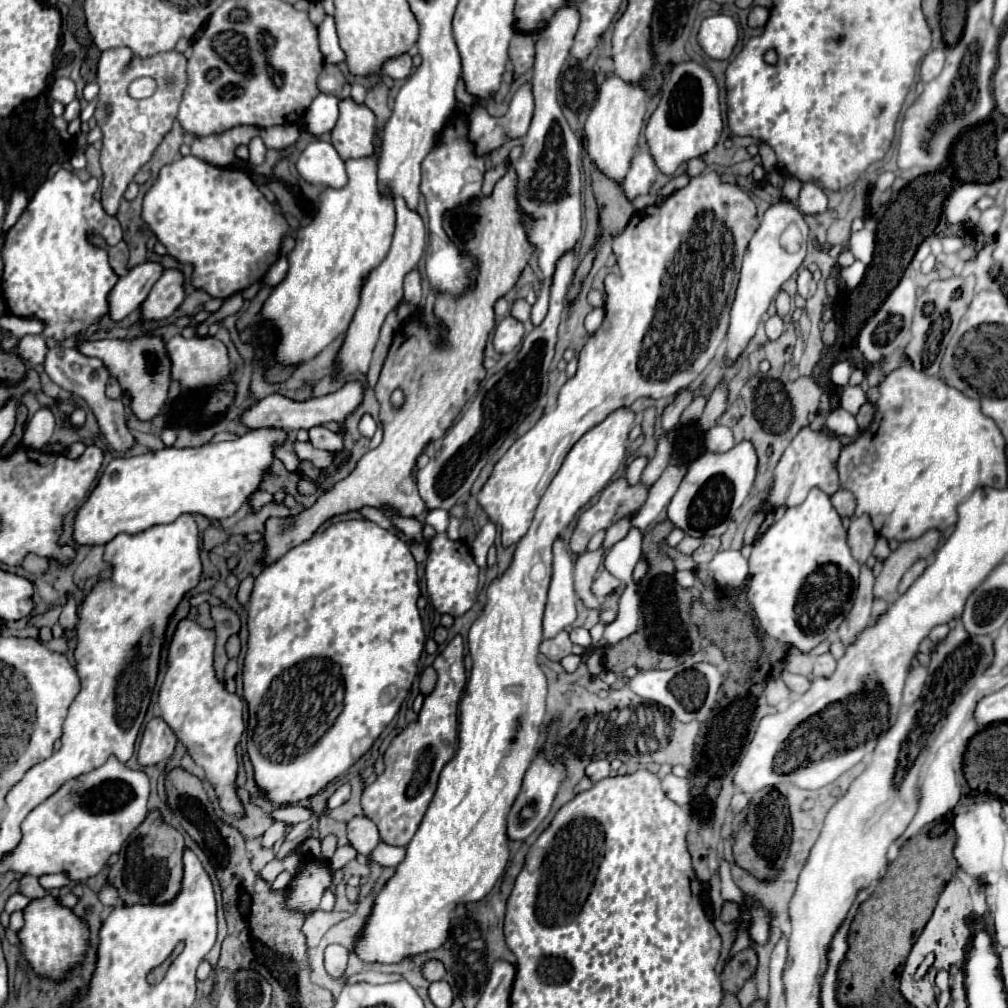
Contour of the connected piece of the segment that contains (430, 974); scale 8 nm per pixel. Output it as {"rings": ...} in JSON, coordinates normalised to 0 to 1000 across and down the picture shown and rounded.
{"rings":[[[426,952],[422,958],[420,958],[420,968],[426,972],[426,974],[436,974],[441,970],[441,960],[436,952]]]}

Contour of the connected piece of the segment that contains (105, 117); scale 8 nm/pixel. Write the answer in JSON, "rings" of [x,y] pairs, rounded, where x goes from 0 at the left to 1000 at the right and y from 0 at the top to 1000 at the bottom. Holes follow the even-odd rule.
{"rings":[[[110,48],[102,50],[96,63],[96,85],[98,85],[98,99],[94,107],[94,121],[102,131],[100,137],[100,169],[102,169],[102,185],[100,185],[100,202],[108,214],[116,214],[118,200],[122,196],[124,187],[138,171],[138,167],[148,161],[150,153],[162,139],[162,135],[170,129],[170,123],[176,115],[176,107],[180,101],[180,93],[184,87],[184,56],[178,52],[168,54],[154,54],[152,58],[140,60],[134,58],[128,67],[124,63],[130,60],[130,50],[124,48]],[[140,75],[154,77],[156,89],[150,97],[132,99],[126,93],[126,85]]]}

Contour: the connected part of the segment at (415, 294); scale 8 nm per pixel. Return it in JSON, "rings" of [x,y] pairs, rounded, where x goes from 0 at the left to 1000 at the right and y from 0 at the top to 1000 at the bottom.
{"rings":[[[410,268],[410,270],[406,270],[402,274],[400,288],[402,288],[402,292],[400,292],[400,300],[398,302],[410,302],[410,304],[414,304],[418,300],[420,290],[418,290],[418,276],[416,276],[414,268]]]}

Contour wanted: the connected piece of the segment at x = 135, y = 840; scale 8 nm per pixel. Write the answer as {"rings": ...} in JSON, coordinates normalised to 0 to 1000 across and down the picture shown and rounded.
{"rings":[[[150,806],[120,841],[118,853],[108,861],[106,875],[116,881],[124,899],[168,897],[180,885],[182,843],[182,827],[164,817],[158,806]]]}

